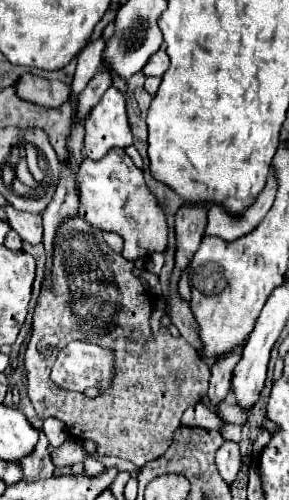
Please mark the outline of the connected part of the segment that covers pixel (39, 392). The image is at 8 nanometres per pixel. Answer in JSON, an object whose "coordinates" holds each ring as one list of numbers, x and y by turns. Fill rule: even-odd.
{"coordinates":[[71,218,71,220,63,222,63,224,61,224,61,230,57,232,57,238,55,238,55,266,53,266,53,274,43,282,39,302,37,302,37,306,35,306,35,314,33,314,33,336,31,336,31,342,29,342,29,346,27,346,27,352,25,352,25,368,27,368,27,394,29,394,29,400,31,400,35,412,37,412,37,416,39,416,41,420,47,420,49,416,59,418,63,424,67,424,67,430,69,430,71,436,75,436,75,438,79,438,79,440,95,440,95,442,97,442,97,454,99,454,99,456,119,456,119,458,131,460,131,462,137,464,137,466,143,466,143,464,147,464,149,460,155,460,155,458,159,458,161,454,165,454,165,450,169,448,169,444,171,444,171,440,173,440,173,432,181,426,181,416,183,416,183,412,187,410,187,406,199,402,201,394,207,392,207,384,209,384,209,374,211,374,211,372,209,372,209,364,207,364,181,336,173,336,171,330,167,330,167,328,163,328,163,326,161,326,159,334,153,336,153,332,151,332,151,314,153,314,155,300,153,300,153,296,147,292,145,284,133,274,133,270,135,270,135,262,123,258,123,256,117,254,117,252,113,252,113,250,105,244,105,240,103,240,103,236,101,236,101,230,97,230,97,228,89,226,87,222,83,222,83,218],[71,340,83,340,83,342,91,342,91,344,97,344,97,346,109,346,109,348,115,350,115,354,117,354,117,378,113,380,113,390,109,390,109,392,105,392,105,394,101,394,101,396,90,398,81,392,61,390,59,386,55,386,55,384,51,382,49,372,51,372,55,360,57,360,57,352,59,352,63,346,67,346]]}

